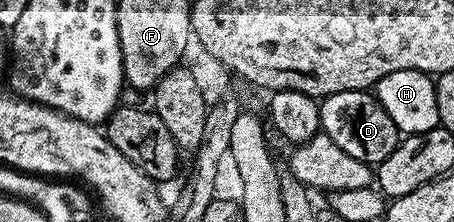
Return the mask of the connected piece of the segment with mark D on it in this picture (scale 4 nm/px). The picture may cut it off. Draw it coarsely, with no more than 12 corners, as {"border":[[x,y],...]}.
{"border":[[371,91],[331,94],[320,127],[371,166],[401,133]]}

